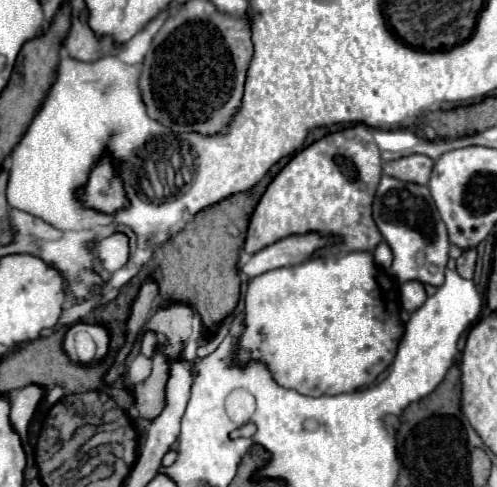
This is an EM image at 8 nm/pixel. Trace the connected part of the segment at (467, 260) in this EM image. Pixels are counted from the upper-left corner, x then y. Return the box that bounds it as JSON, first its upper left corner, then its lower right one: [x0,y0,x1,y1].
[457,249,475,279]

